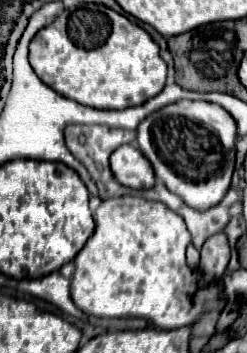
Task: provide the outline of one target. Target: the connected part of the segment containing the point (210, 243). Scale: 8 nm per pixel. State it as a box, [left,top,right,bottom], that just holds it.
[200,232,230,282]

